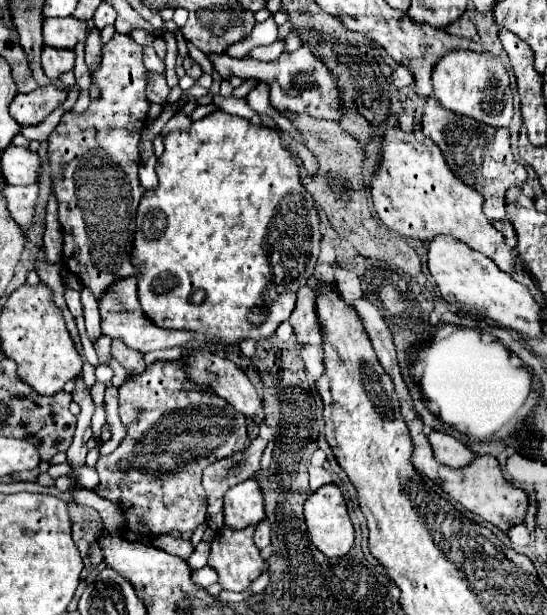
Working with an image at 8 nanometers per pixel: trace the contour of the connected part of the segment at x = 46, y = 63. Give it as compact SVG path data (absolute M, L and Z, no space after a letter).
M43 48L41 54L43 60L43 70L45 74L55 80L61 74L73 70L73 62L75 62L75 52L73 50L55 50L55 48Z

